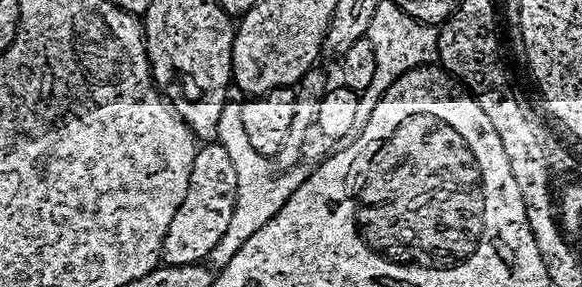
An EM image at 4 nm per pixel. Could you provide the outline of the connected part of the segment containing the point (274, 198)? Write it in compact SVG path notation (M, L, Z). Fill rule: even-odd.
M226 101L217 129L219 145L227 152L227 156L231 156L238 177L237 203L235 204L235 212L231 216L231 224L227 224L227 232L223 236L223 240L219 240L219 244L215 244L213 249L214 255L221 254L220 261L222 263L229 262L231 256L235 256L235 252L239 252L239 248L259 227L267 224L267 220L271 220L278 214L295 189L292 173L275 172L274 167L267 164L267 159L259 156L259 152L255 152L255 148L251 148L251 144L247 140L247 132L243 128L241 102L233 101Z

